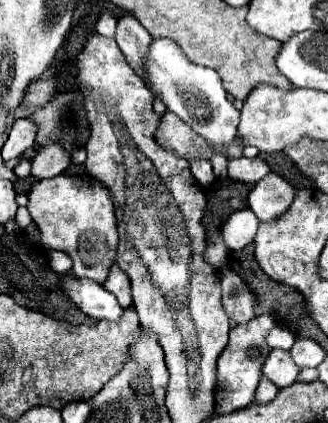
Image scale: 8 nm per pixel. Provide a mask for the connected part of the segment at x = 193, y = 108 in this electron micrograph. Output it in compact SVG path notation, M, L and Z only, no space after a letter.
M167 37L151 39L147 53L149 55L145 55L143 59L143 65L145 65L143 81L147 89L163 101L167 111L173 111L175 115L179 115L193 131L197 131L209 143L217 143L217 145L235 143L239 111L233 107L233 103L229 103L219 75L213 69L193 65L185 57L181 47Z

